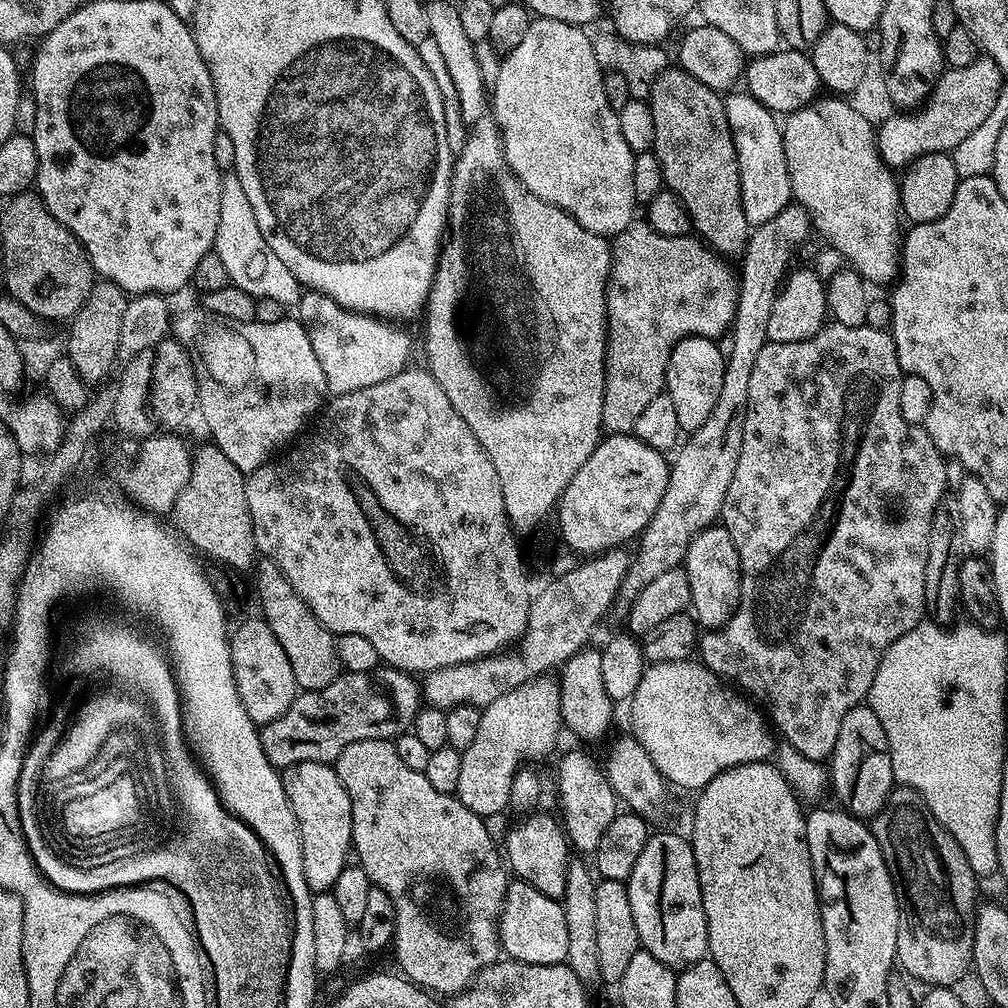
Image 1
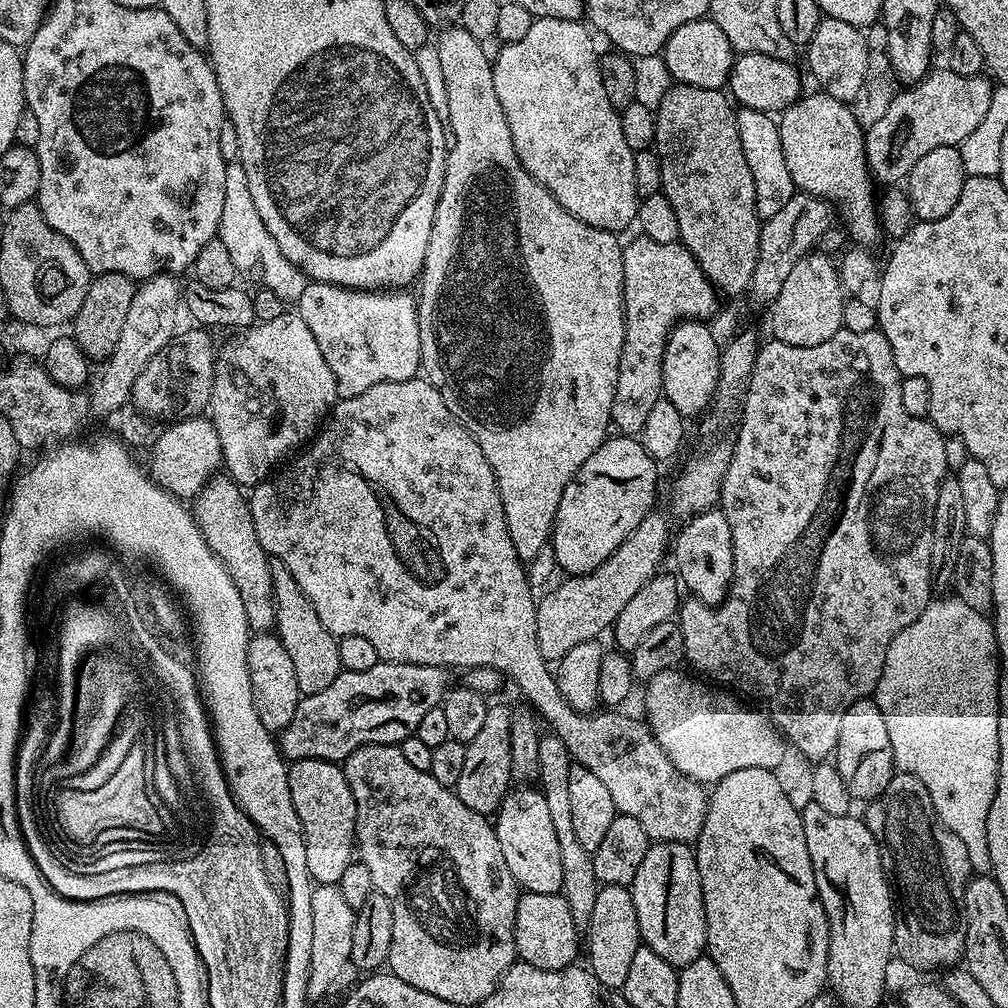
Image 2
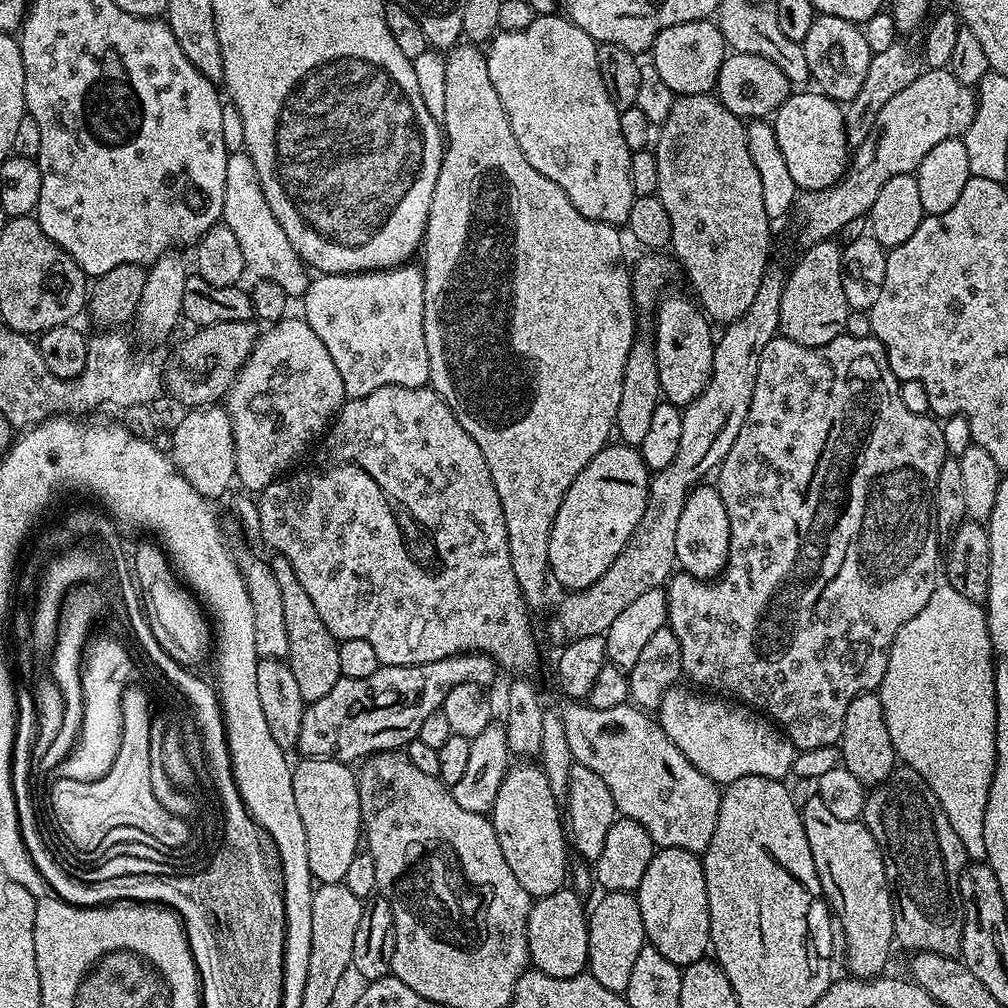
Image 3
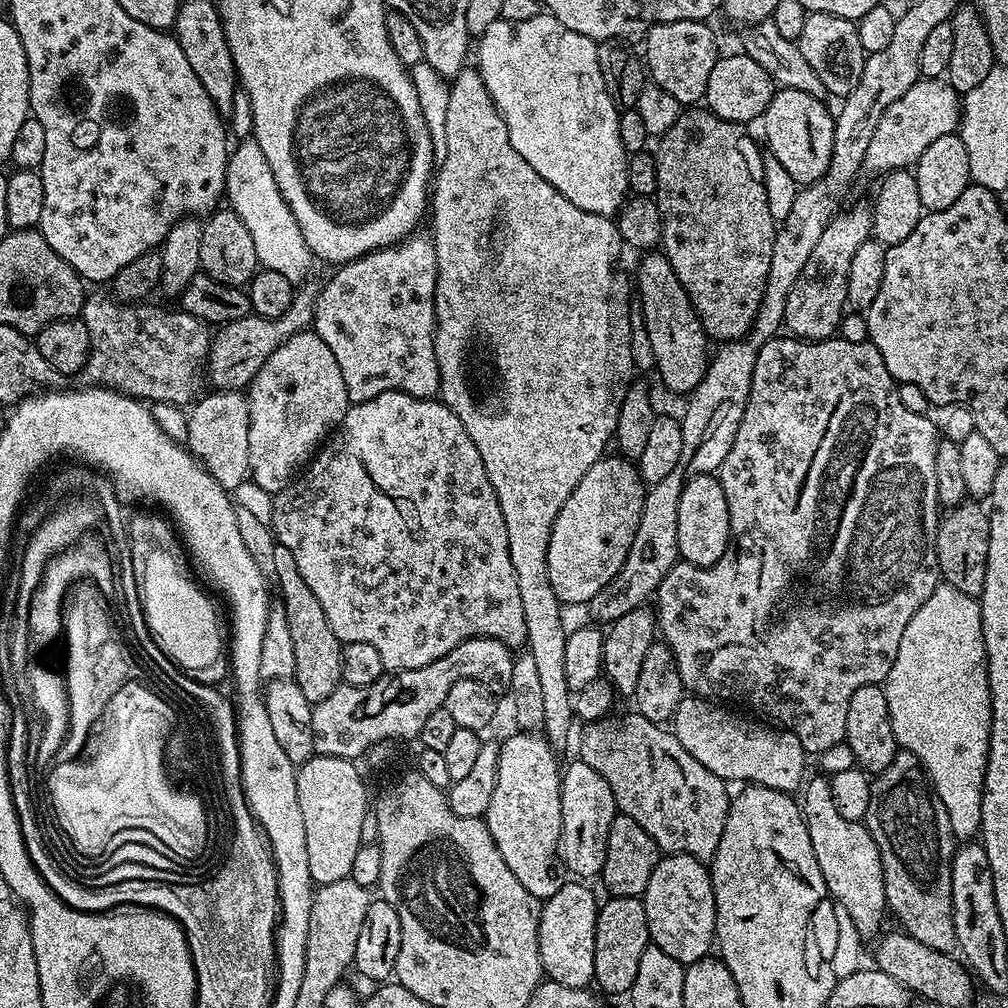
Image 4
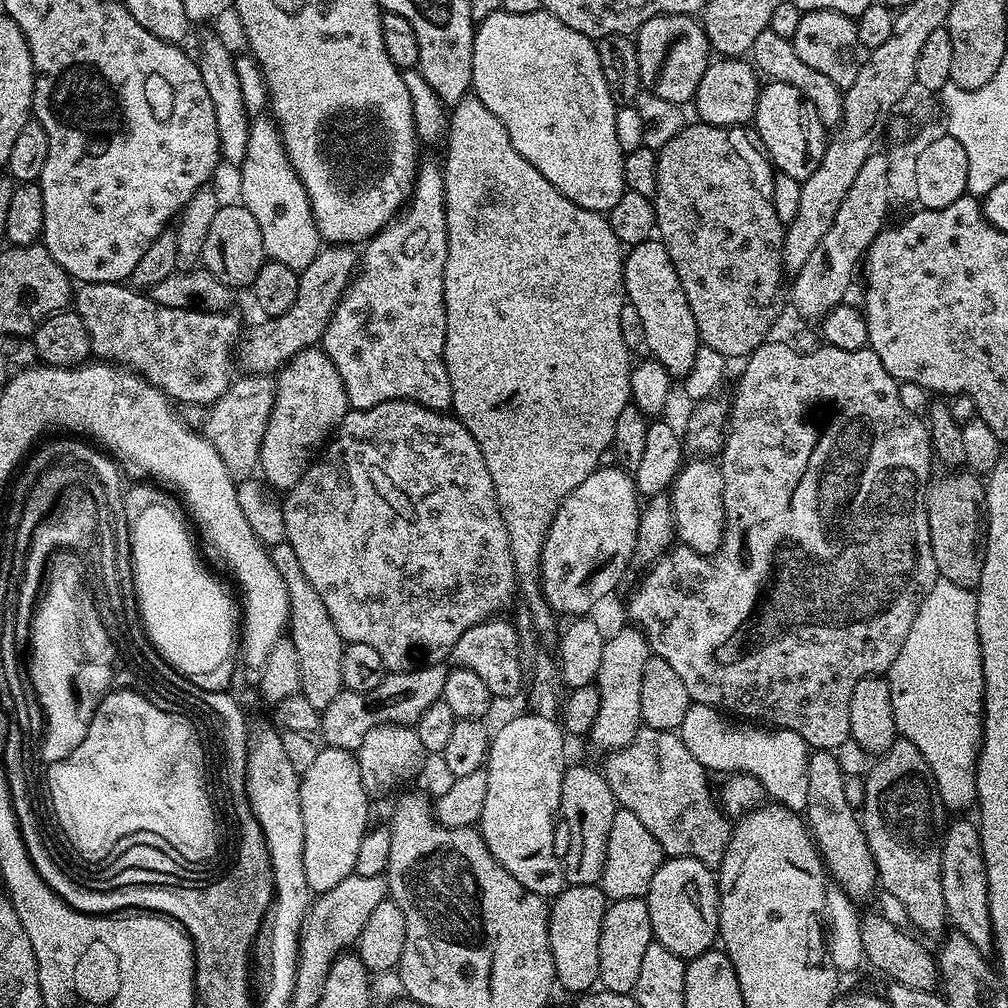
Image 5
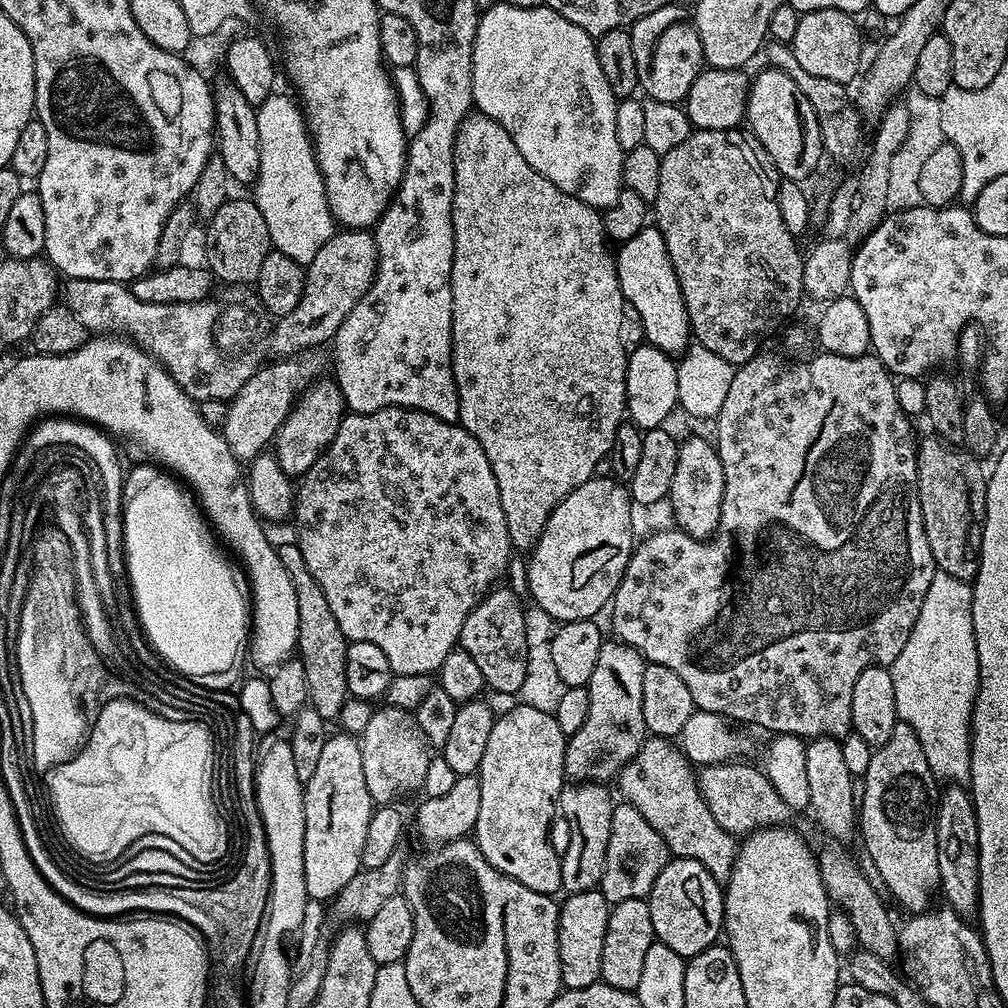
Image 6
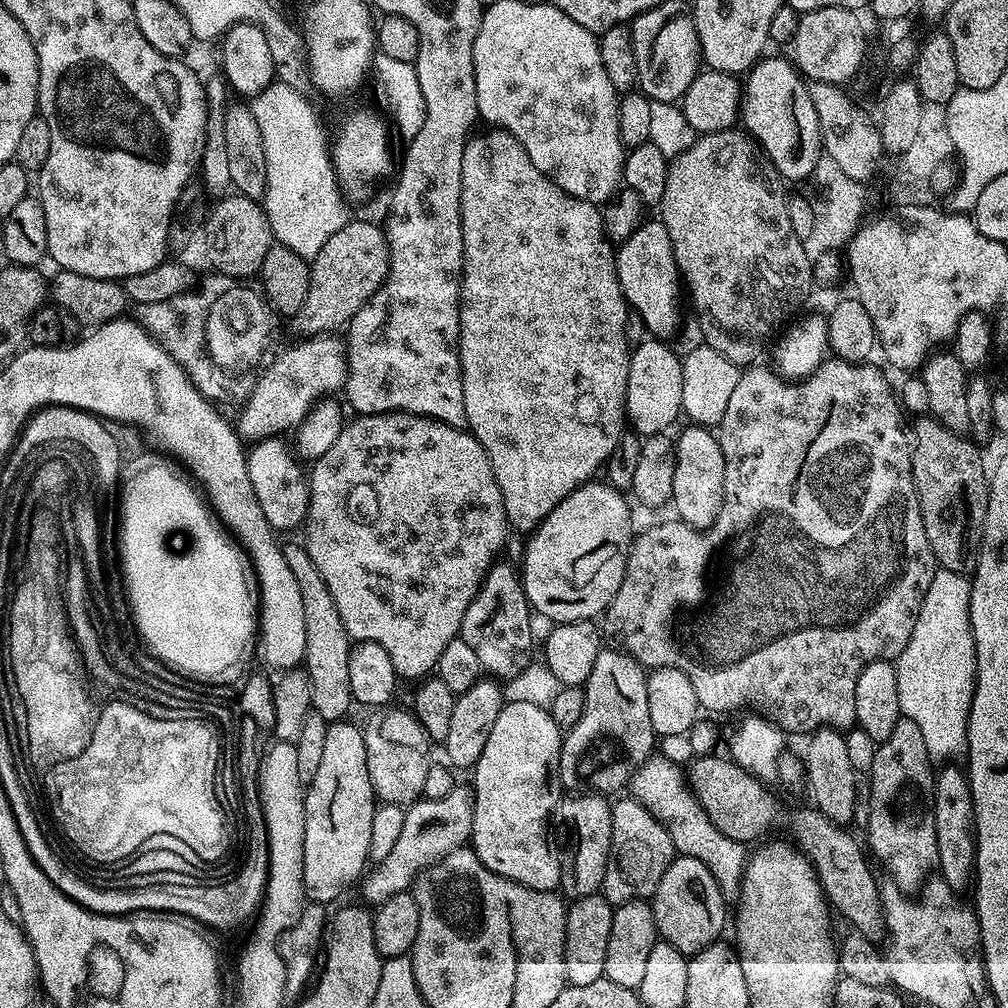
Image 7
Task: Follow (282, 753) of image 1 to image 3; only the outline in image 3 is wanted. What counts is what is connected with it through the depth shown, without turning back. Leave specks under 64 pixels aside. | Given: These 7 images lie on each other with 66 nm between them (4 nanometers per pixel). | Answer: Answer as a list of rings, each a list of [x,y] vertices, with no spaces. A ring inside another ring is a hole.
[[[461,652],[458,656],[447,656],[438,662],[426,662],[425,664],[403,664],[402,666],[383,665],[378,670],[374,670],[374,674],[370,674],[370,678],[346,678],[341,676],[338,682],[334,682],[334,690],[330,690],[330,694],[325,694],[323,698],[318,698],[318,702],[307,705],[302,714],[302,730],[300,737],[296,743],[299,755],[304,758],[323,758],[326,760],[343,760],[345,762],[363,761],[365,758],[374,755],[375,752],[395,752],[403,749],[411,740],[417,739],[422,730],[422,721],[429,715],[441,711],[446,694],[450,694],[450,690],[454,690],[454,686],[459,684],[482,684],[491,686],[496,680],[496,672],[498,673],[498,665],[491,656],[483,652]]]

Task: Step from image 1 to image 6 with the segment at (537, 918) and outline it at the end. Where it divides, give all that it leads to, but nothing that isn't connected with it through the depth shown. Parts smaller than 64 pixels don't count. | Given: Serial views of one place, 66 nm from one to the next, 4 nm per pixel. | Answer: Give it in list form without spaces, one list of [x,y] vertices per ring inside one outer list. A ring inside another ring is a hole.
[[[598,890],[591,892],[573,892],[568,901],[560,904],[560,921],[558,922],[558,954],[560,955],[560,978],[565,989],[590,986],[600,980],[602,966],[602,945],[606,942],[606,922],[610,905],[606,897]]]

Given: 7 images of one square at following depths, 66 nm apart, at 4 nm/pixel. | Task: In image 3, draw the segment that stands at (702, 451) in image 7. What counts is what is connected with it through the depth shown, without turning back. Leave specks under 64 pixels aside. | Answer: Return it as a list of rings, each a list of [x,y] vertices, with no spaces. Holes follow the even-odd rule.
[[[704,482],[689,491],[682,506],[682,518],[678,518],[678,530],[674,530],[674,550],[677,565],[689,576],[711,581],[723,572],[730,550],[730,518],[719,488]]]

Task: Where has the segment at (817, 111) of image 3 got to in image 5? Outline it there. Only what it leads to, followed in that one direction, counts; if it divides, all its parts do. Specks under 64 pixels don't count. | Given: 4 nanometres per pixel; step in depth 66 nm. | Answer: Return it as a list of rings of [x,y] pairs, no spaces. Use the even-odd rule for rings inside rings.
[[[781,80],[765,83],[756,103],[755,124],[755,135],[763,151],[781,173],[802,182],[818,170],[826,147],[826,129],[818,118],[815,106],[798,90],[794,90],[794,86]]]

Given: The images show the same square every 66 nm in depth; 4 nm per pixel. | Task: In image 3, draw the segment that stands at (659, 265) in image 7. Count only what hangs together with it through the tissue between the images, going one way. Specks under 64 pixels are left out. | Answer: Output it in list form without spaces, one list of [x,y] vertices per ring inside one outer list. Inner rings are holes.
[[[661,295],[655,309],[656,336],[654,347],[658,362],[658,378],[663,399],[669,404],[687,406],[706,390],[714,366],[713,325],[709,317],[691,299],[684,296]]]

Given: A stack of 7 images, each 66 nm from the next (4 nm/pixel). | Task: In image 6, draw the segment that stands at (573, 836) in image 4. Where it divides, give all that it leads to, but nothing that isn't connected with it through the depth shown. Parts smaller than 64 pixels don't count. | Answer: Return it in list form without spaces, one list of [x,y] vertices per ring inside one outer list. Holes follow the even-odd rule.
[[[568,782],[560,791],[558,812],[568,823],[568,845],[562,848],[560,869],[565,893],[599,889],[606,870],[606,846],[610,846],[610,818],[614,799],[600,782]]]

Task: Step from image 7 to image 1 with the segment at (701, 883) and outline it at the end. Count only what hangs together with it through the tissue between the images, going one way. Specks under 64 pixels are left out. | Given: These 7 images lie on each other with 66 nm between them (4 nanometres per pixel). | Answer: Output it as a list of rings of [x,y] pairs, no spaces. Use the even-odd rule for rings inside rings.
[[[676,832],[649,835],[626,883],[630,894],[630,910],[634,913],[634,926],[638,926],[638,938],[643,951],[654,954],[658,962],[667,964],[673,970],[683,970],[708,956],[708,927],[706,910],[702,906],[702,890],[698,882],[698,866],[694,862],[692,845],[685,837],[683,840]]]

